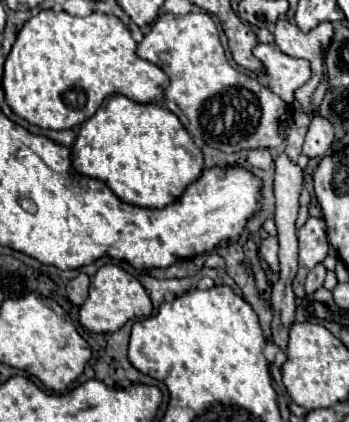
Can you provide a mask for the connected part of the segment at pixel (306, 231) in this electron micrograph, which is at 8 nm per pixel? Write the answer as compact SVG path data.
M309 218L299 230L299 272L293 280L293 292L297 298L305 296L303 282L309 270L325 260L329 250L325 236L325 222L321 218Z

